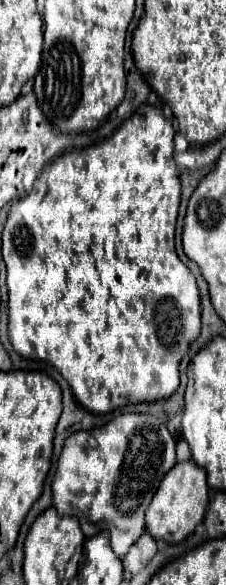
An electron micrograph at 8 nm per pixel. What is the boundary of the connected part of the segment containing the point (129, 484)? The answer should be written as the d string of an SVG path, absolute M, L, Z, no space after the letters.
M124 413L112 419L110 423L96 427L94 437L98 441L98 447L94 449L88 447L88 435L92 435L92 431L76 431L64 443L62 455L58 457L58 469L52 481L54 507L60 515L78 517L82 521L82 529L86 537L92 537L98 531L108 531L114 553L118 557L124 557L128 549L138 541L138 537L146 531L144 513L162 477L176 465L176 443L160 419L138 413Z

